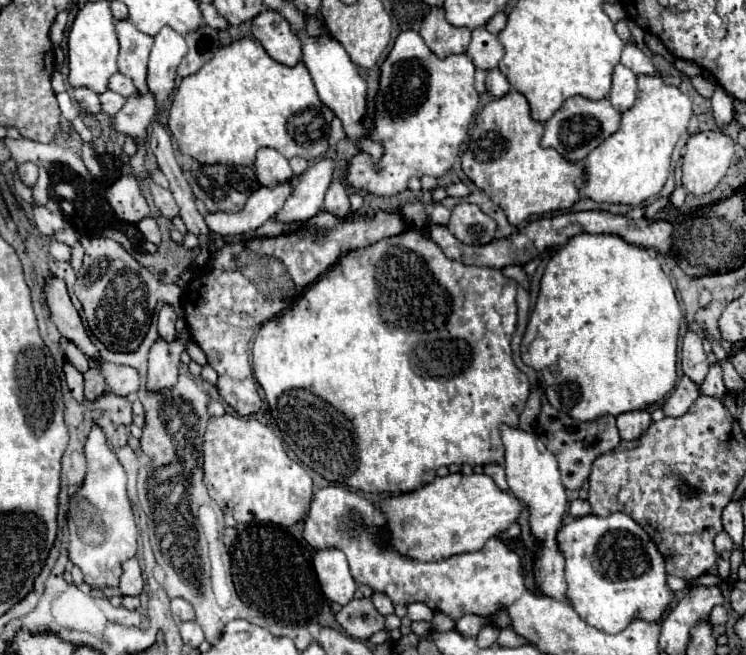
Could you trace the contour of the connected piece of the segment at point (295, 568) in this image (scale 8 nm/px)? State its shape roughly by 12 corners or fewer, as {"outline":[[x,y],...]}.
{"outline":[[238,525],[238,597],[266,619],[338,629],[308,549]]}

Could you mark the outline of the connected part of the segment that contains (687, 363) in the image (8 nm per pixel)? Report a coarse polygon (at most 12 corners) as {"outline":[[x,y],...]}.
{"outline":[[696,331],[682,339],[682,371],[702,385],[708,357]]}

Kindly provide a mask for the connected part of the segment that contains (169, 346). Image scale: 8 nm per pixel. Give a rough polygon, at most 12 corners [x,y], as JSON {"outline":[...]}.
{"outline":[[187,327],[180,339],[158,341],[150,349],[150,391],[176,383],[180,355],[192,340]]}

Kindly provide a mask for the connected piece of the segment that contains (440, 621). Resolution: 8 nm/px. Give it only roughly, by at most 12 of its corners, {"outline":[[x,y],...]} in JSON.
{"outline":[[434,613],[432,627],[450,631],[456,621],[444,613]]}

